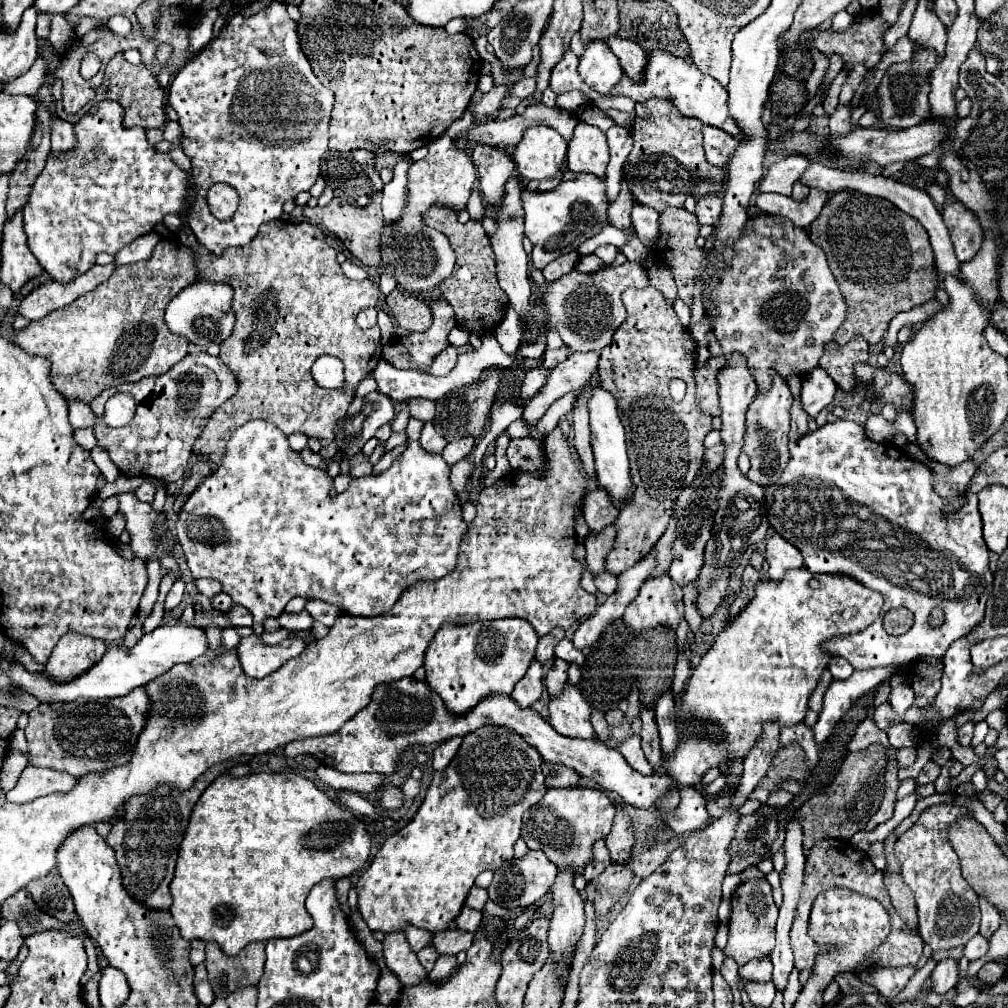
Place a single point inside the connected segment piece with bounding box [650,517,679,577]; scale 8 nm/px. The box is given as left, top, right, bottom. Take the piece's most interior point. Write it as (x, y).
(664, 546)

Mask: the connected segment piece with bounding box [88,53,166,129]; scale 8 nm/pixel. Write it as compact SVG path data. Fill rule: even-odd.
M118 53L116 57L112 57L112 61L106 65L104 71L104 81L96 93L96 97L92 99L92 103L88 103L88 107L92 107L94 103L100 103L104 99L112 99L116 103L120 103L126 111L126 125L134 127L162 127L166 123L166 111L164 111L164 89L158 85L156 75L150 73L148 67L140 65L130 65L122 53Z

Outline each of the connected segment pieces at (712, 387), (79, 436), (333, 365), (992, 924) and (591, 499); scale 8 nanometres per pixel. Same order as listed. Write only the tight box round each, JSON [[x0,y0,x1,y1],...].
[[696,355,722,417],[74,427,96,451],[312,357,344,389],[980,897,1000,939],[584,489,620,533]]

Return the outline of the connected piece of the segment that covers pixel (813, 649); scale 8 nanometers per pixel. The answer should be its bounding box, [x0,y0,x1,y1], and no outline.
[662,569,882,787]

